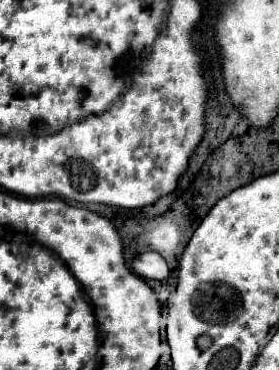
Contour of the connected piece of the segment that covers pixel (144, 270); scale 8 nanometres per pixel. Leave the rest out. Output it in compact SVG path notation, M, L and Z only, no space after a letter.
M155 251L141 253L139 257L133 259L131 267L139 277L147 277L147 279L167 279L169 277L169 267L165 259Z

